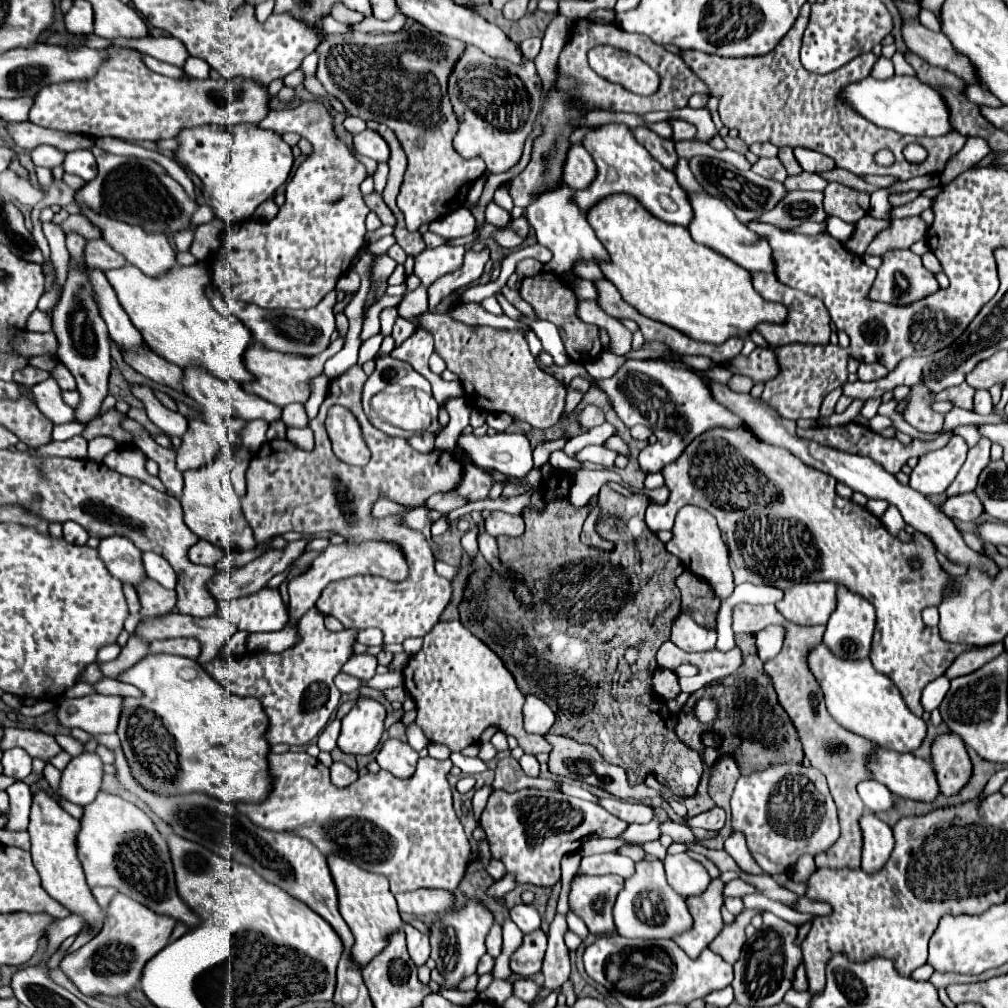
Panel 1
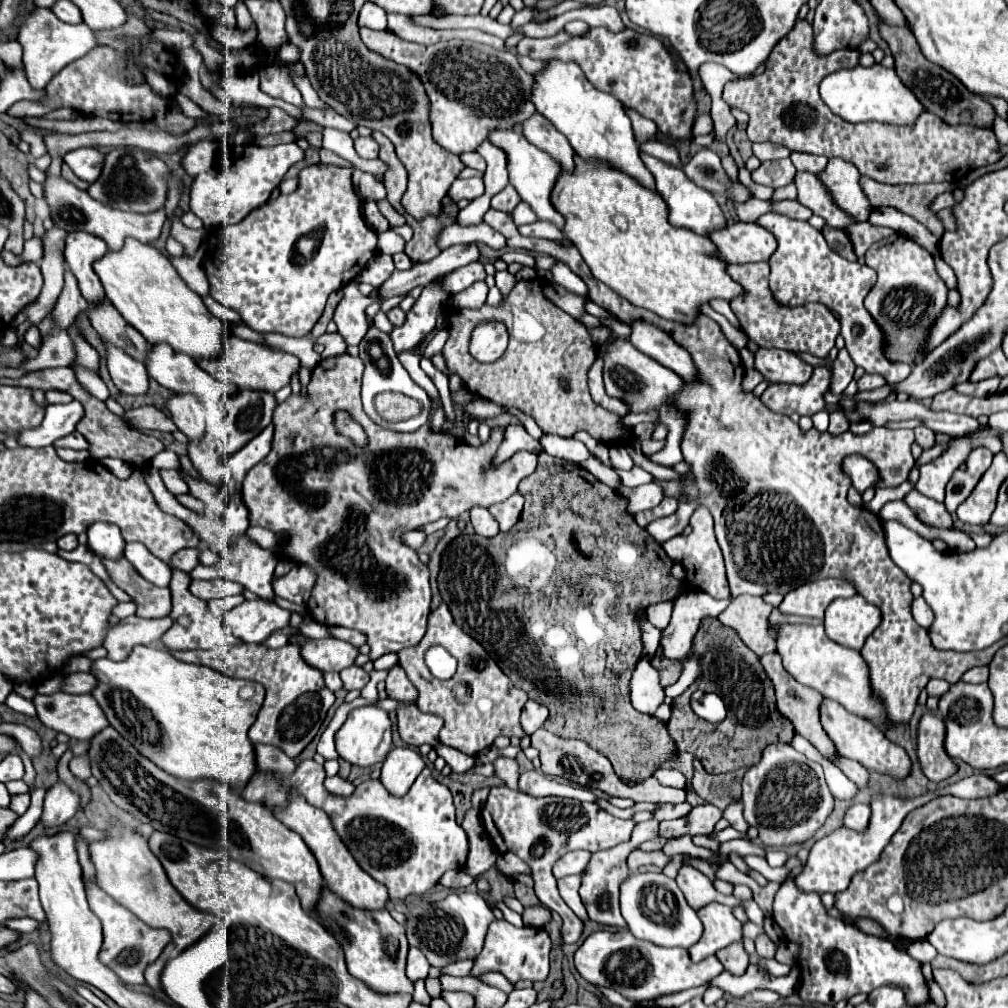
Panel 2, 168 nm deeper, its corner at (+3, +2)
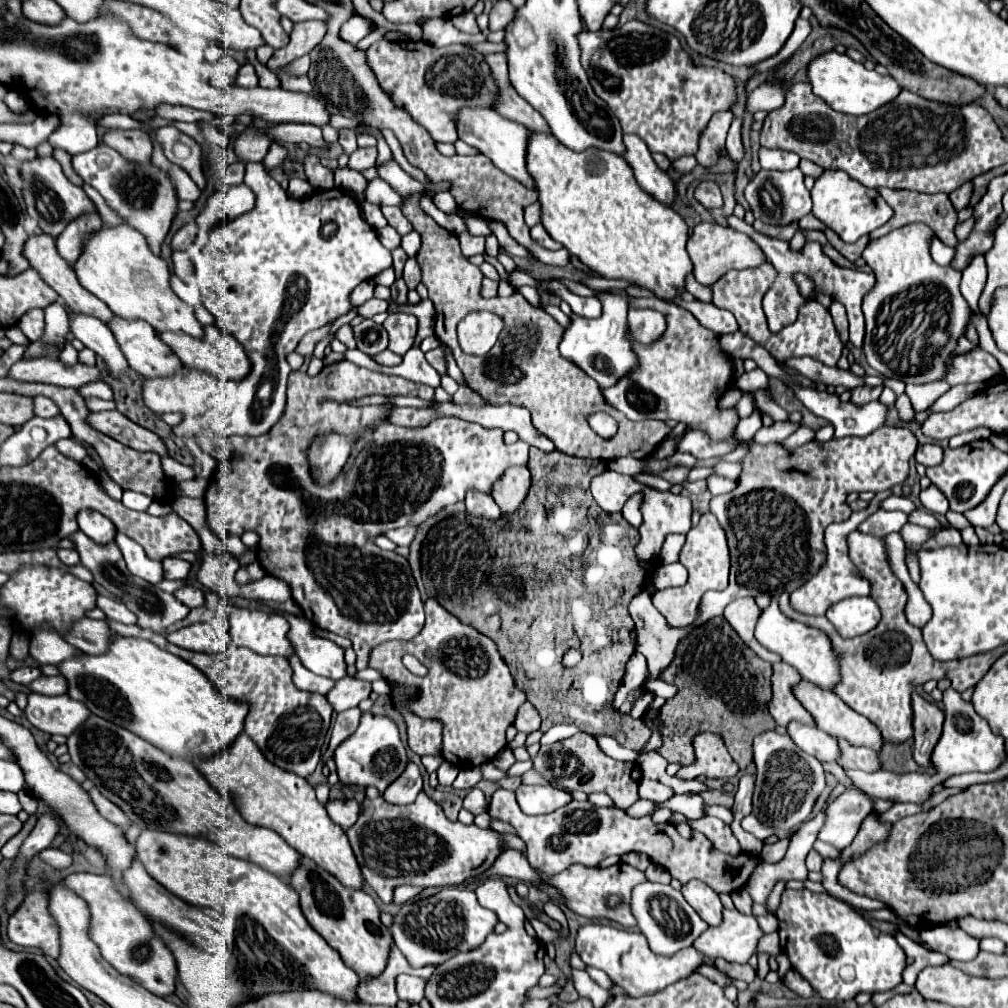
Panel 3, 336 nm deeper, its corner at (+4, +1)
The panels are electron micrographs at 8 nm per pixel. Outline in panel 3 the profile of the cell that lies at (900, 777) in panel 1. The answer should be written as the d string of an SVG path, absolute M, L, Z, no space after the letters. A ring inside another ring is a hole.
M801 680L793 688L793 694L807 708L807 712L815 718L817 726L821 726L821 730L825 730L829 736L833 736L837 740L839 738L845 738L851 746L869 746L873 750L881 750L883 748L883 738L881 738L881 732L877 730L877 726L873 722L869 722L865 716L861 716L855 710L851 710L835 692L821 690L819 686Z

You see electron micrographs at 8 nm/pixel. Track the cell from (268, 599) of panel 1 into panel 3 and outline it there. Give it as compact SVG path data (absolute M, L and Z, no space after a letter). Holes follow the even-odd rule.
M207 591L207 608L211 610L219 610L219 612L225 612L227 614L227 620L229 620L230 630L229 634L231 642L235 646L245 646L245 648L251 648L253 652L257 654L279 654L279 656L289 656L293 652L289 640L287 640L287 630L289 630L289 624L287 620L273 612L273 610L251 610L251 608L239 608L239 606L227 606L221 602L221 598L217 598L217 594Z

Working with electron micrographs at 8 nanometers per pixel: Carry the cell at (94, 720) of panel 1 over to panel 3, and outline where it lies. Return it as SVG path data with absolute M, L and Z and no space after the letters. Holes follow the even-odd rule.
M29 694L29 704L25 708L27 720L47 732L47 734L63 734L69 736L85 718L89 718L89 710L83 702L65 696L43 696L43 694Z

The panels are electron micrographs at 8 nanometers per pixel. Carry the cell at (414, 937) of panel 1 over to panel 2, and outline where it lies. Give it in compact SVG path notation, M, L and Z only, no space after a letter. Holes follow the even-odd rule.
M410 947L410 951L408 951L408 965L406 965L406 977L412 983L416 983L420 979L426 981L428 979L428 969L430 969L430 965L428 965L426 957L422 953L418 953L418 949Z

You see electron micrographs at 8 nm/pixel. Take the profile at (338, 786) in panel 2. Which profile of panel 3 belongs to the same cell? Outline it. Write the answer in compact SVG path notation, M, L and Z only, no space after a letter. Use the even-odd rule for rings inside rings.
M345 798L345 800L329 800L325 804L325 810L331 820L335 820L343 830L347 830L351 824L355 824L357 814L359 814L359 804L355 798Z

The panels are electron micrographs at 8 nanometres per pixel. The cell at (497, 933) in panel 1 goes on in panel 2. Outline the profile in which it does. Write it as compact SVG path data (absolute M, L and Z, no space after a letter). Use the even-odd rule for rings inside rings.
M495 919L488 929L482 953L474 959L474 967L470 969L470 977L480 977L484 973L498 971L512 983L516 983L520 979L544 981L549 974L551 946L551 939L544 928L522 927L522 929L518 929L504 919ZM518 953L534 953L534 955L518 955Z

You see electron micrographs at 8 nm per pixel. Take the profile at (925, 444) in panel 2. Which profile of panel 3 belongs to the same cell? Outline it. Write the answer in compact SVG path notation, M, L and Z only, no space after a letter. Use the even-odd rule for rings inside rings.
M921 444L917 446L915 460L923 466L935 466L943 460L943 448L939 444Z

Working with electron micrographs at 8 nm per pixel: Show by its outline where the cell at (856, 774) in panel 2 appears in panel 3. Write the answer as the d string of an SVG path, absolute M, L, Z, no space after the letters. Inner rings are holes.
M791 722L789 736L801 750L815 756L819 762L837 762L839 758L837 740L825 734L823 730L819 730L817 726L805 726L799 722Z

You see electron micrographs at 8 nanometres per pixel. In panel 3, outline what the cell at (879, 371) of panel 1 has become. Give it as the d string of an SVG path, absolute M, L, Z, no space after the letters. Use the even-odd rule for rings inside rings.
M857 386L851 390L851 402L855 404L863 404L863 402L871 402L877 400L881 394L881 386Z

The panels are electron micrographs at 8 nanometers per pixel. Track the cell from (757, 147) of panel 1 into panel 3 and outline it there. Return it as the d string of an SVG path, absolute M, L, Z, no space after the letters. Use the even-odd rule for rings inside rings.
M759 148L759 162L763 170L793 170L799 164L799 156L785 150Z

